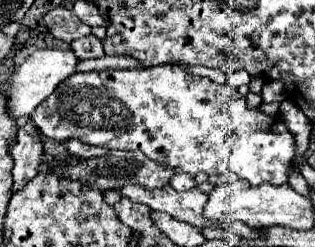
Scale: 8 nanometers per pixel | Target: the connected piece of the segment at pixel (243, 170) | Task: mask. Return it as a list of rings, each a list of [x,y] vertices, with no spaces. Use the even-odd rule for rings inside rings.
[[[160,64],[154,68],[134,68],[134,70],[104,70],[104,72],[76,72],[72,74],[66,82],[62,82],[62,86],[58,86],[58,90],[54,90],[54,94],[50,94],[50,98],[46,98],[46,102],[42,102],[42,106],[38,106],[38,110],[34,110],[32,114],[38,130],[42,130],[42,134],[46,134],[48,138],[54,140],[82,140],[88,142],[92,146],[106,146],[106,148],[116,148],[116,150],[140,150],[144,152],[150,160],[158,162],[160,166],[166,166],[170,170],[174,170],[176,174],[180,172],[188,172],[188,174],[224,174],[226,170],[234,172],[236,176],[248,180],[252,186],[260,186],[260,184],[288,184],[288,172],[292,166],[292,160],[296,156],[296,136],[286,128],[282,116],[270,116],[264,114],[258,108],[248,108],[248,102],[244,96],[240,96],[240,92],[236,88],[232,88],[230,84],[216,84],[210,78],[202,78],[202,76],[194,76],[186,70],[182,70],[178,64]]]

